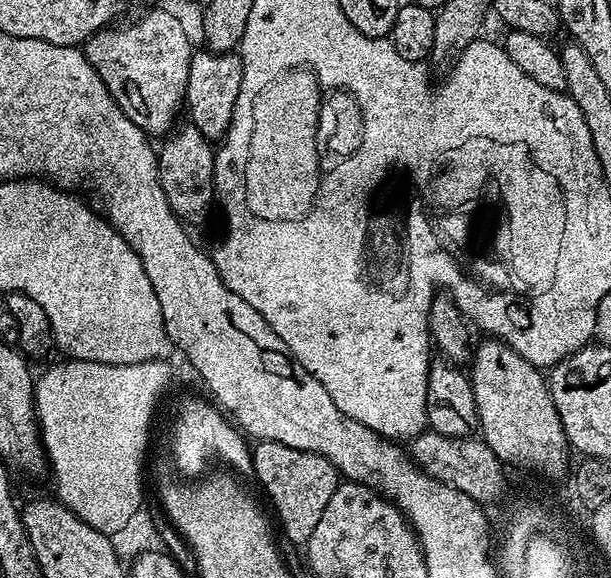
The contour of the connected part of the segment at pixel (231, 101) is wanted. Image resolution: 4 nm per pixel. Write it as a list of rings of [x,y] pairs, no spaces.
[[[208,49],[196,50],[191,56],[191,64],[189,65],[189,81],[185,89],[185,111],[189,114],[189,122],[197,129],[201,129],[201,133],[205,138],[212,141],[221,141],[227,135],[229,125],[233,121],[233,109],[237,105],[237,93],[241,93],[241,81],[243,80],[243,61],[238,54],[224,53],[219,54]]]

